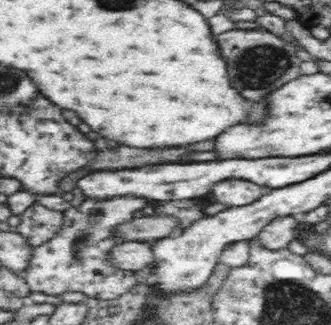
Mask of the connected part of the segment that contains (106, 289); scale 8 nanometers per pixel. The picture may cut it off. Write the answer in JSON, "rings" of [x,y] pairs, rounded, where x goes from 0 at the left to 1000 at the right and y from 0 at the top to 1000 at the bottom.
{"rings":[[[393,597],[344,603],[344,609],[290,612],[278,606],[254,612],[239,634],[211,637],[190,652],[193,677],[181,717],[157,742],[106,763],[97,809],[73,843],[57,846],[69,849],[97,898],[127,898],[127,905],[169,914],[187,914],[190,905],[205,905],[205,898],[245,898],[281,926],[360,923],[429,871],[417,862],[420,849],[411,834],[372,831],[347,818],[341,800],[335,800],[341,772],[384,745],[375,726],[353,726],[363,695],[405,677],[411,652],[435,646],[447,634],[465,637],[474,628],[474,615],[435,603],[393,603]]]}

